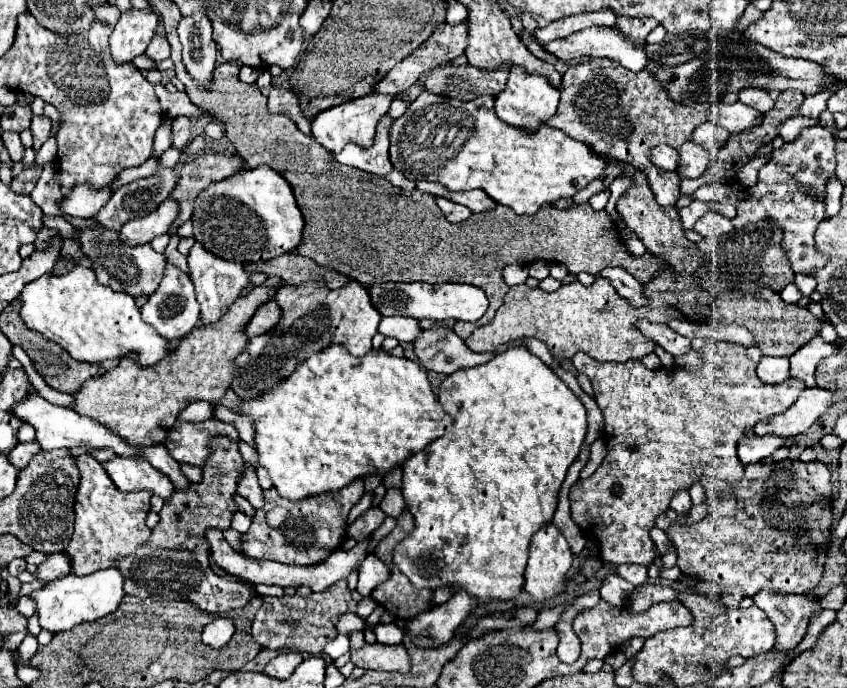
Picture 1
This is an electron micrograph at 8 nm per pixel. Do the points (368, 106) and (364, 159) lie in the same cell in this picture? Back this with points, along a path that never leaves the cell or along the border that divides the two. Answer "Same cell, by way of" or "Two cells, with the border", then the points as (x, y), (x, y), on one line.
Two cells, with the border (346, 147), (346, 144), (353, 143), (355, 147), (370, 149), (370, 146), (374, 145), (375, 137), (377, 136), (378, 124), (387, 115)

